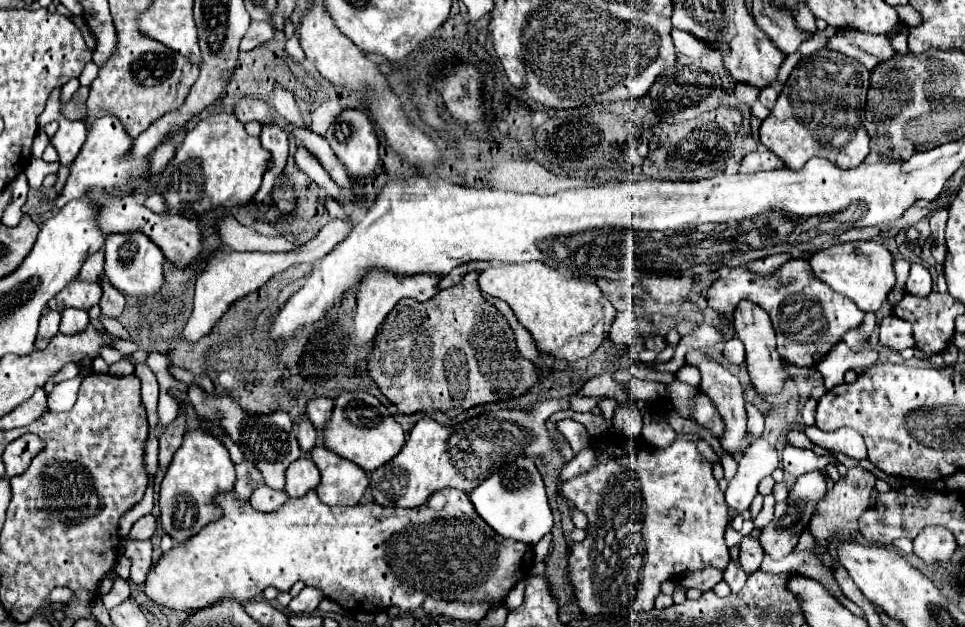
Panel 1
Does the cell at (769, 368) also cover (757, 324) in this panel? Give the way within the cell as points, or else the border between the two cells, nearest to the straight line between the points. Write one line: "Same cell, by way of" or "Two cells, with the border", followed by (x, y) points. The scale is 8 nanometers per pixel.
Same cell, by way of (760, 346)

